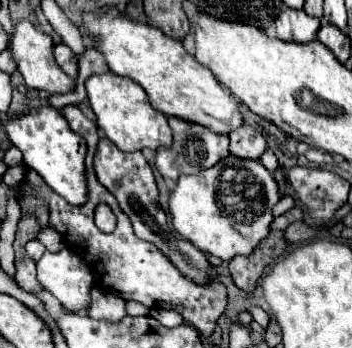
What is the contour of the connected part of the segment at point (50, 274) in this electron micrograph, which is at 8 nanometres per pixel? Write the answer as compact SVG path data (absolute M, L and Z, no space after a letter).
M61 249L57 253L45 251L43 257L37 261L37 279L43 285L45 291L49 291L53 297L59 299L59 303L69 309L71 313L79 313L79 311L87 311L91 305L91 289L95 285L93 273L89 269L89 265L85 265L85 261L73 253L71 249Z

